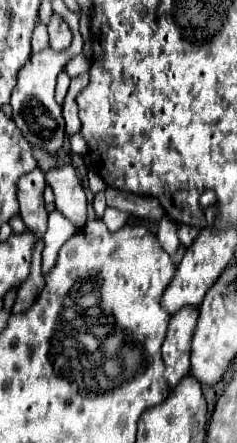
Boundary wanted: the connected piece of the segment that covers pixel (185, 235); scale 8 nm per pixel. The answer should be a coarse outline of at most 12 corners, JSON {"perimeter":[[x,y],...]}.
{"perimeter":[[177,225],[179,239],[189,247],[197,235],[199,227]]}

